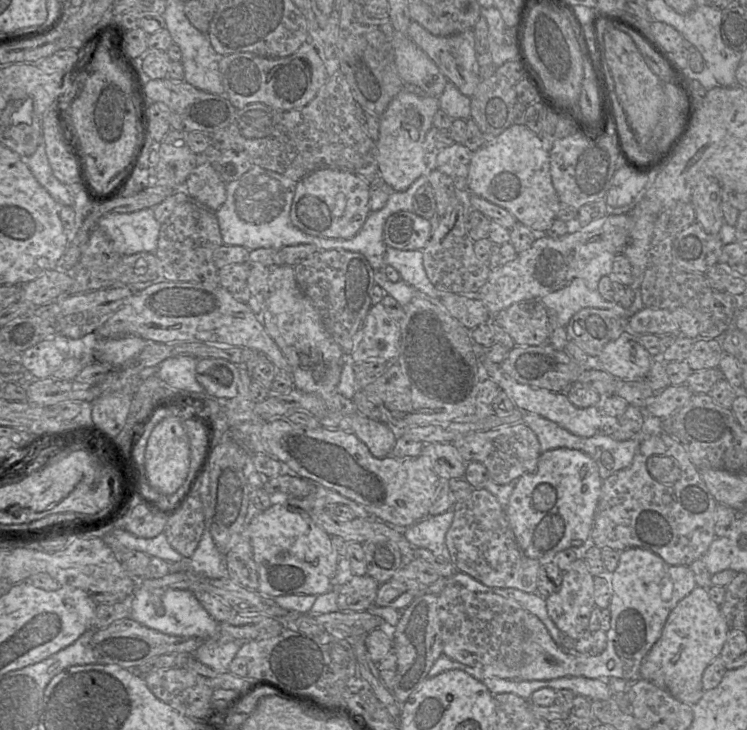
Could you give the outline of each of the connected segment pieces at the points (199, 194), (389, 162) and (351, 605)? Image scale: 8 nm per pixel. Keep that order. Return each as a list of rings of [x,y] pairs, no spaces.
[[[201,164],[188,176],[183,189],[201,205],[217,211],[226,200],[225,185],[213,165]]]
[[[401,90],[379,117],[376,141],[379,178],[392,190],[405,191],[419,177],[435,169],[436,153],[426,150],[426,135],[433,127],[433,117],[439,109],[438,97],[421,97]]]
[[[368,575],[353,576],[346,584],[336,587],[339,611],[367,611],[375,604],[380,584]]]

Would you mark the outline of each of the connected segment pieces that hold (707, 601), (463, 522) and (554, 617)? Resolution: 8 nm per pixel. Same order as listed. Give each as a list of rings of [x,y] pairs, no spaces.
[[[695,587],[670,612],[661,636],[645,656],[640,667],[640,678],[665,689],[674,698],[693,706],[704,694],[702,676],[706,667],[720,655],[730,630],[720,608],[708,595],[708,589]]]
[[[486,488],[474,489],[467,499],[456,502],[452,509],[454,517],[446,533],[446,545],[456,569],[489,587],[536,593],[541,562],[529,558],[521,550],[507,520],[505,507],[496,496]]]
[[[577,559],[563,570],[559,589],[545,599],[551,620],[562,633],[574,640],[587,630],[595,608],[593,582],[594,577],[585,561]]]

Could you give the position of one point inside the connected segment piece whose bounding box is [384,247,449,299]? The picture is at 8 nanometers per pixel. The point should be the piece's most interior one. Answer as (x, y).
(409, 264)

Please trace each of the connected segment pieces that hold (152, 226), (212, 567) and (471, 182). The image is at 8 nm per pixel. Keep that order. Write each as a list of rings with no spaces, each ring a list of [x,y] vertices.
[[[153,208],[124,214],[104,214],[98,220],[98,227],[105,232],[112,242],[113,249],[120,255],[156,252],[161,224],[155,219]]]
[[[204,529],[198,547],[189,558],[189,571],[210,579],[228,577],[224,557],[207,529]]]
[[[514,123],[472,153],[467,188],[472,194],[506,209],[536,234],[546,233],[560,209],[551,178],[549,153],[540,137],[523,123]]]

